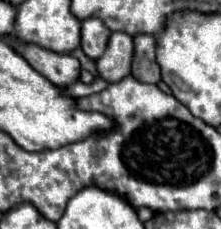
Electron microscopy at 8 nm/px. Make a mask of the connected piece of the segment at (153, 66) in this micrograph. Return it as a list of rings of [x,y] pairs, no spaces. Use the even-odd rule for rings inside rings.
[[[139,34],[135,40],[135,58],[133,58],[133,76],[147,84],[157,84],[161,80],[161,68],[155,60],[157,38],[151,34]]]

